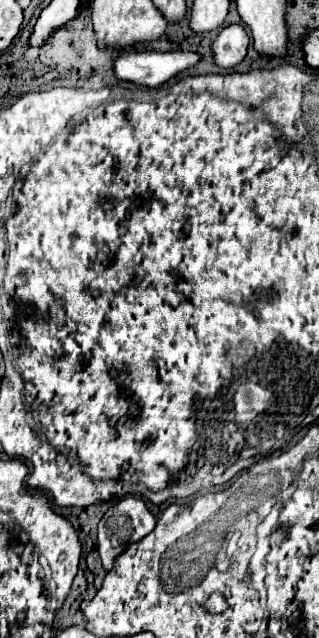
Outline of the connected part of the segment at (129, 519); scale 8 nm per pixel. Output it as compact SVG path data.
M128 496L112 506L98 524L96 548L102 558L102 566L110 570L114 558L126 550L128 544L142 540L156 526L156 518L146 508L144 500Z

